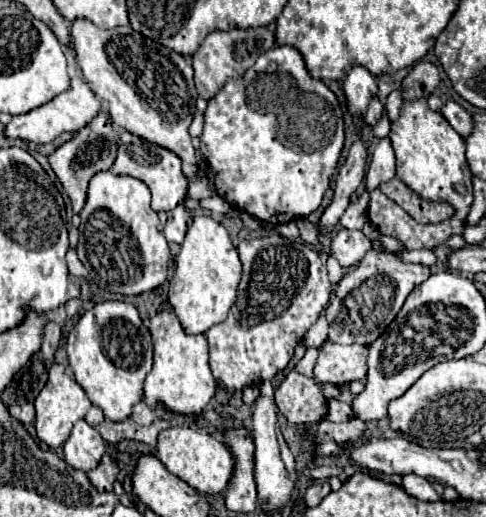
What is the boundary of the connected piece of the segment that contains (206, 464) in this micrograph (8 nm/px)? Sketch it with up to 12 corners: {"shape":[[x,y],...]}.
{"shape":[[192,427],[158,435],[158,459],[198,493],[228,487],[236,457]]}

